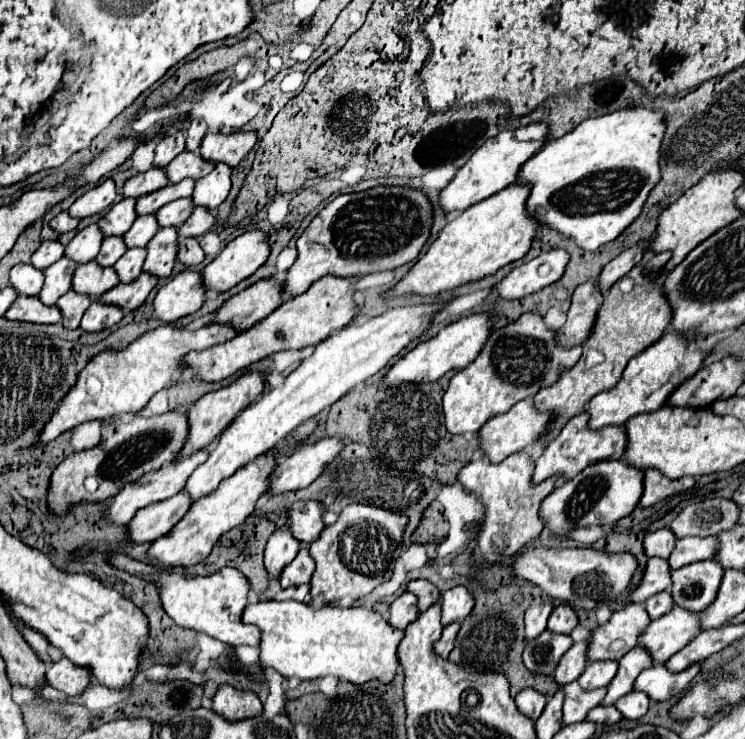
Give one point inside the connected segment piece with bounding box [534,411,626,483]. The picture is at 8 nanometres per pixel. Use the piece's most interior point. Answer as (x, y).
(576, 446)

